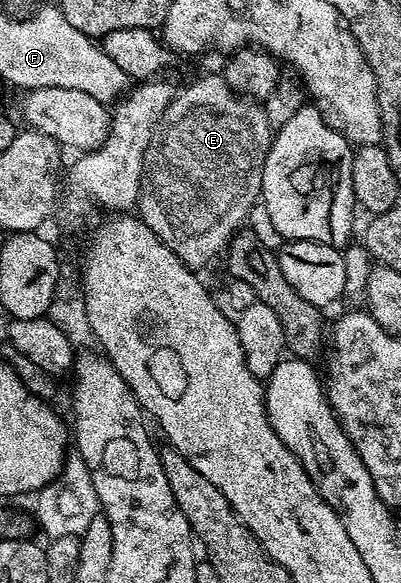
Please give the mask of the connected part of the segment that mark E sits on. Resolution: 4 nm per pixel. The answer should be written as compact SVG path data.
M219 73L193 80L165 109L149 141L140 181L138 218L177 253L185 266L200 269L226 248L235 232L244 226L251 207L260 202L265 157L272 138L273 128L262 102L234 91Z

